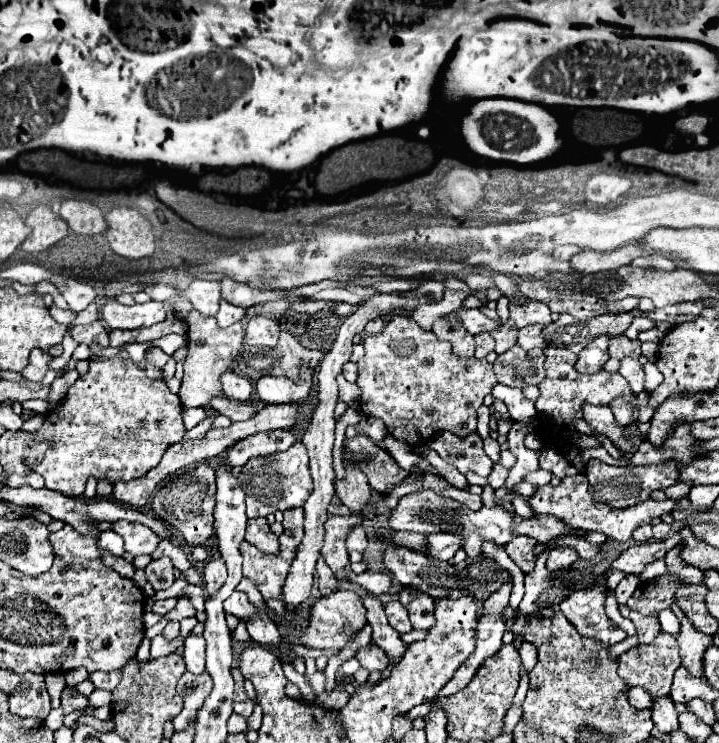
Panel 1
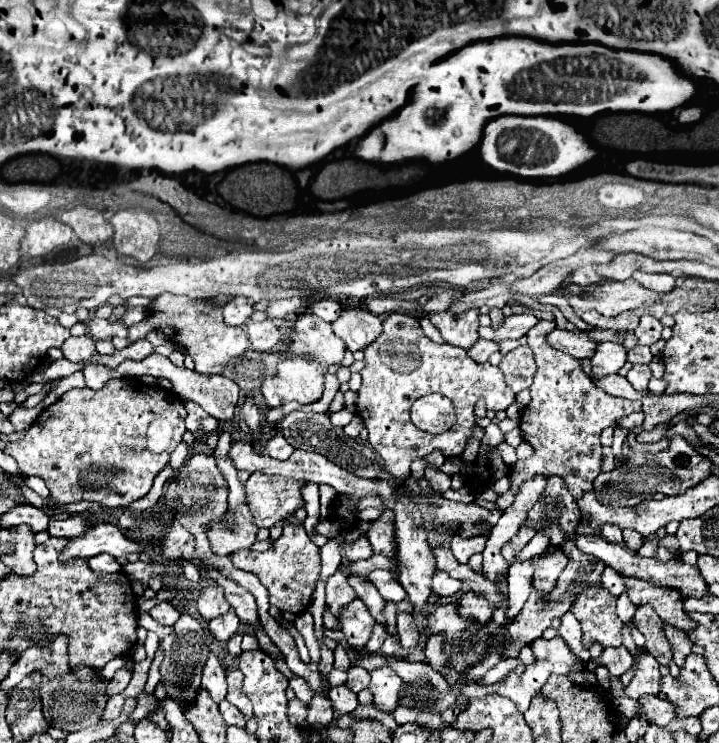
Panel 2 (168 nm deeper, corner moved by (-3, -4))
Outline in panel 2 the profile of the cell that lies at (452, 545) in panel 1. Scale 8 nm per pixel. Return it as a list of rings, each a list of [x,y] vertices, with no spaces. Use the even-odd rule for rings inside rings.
[[[459,534],[451,538],[451,552],[453,556],[457,558],[457,562],[461,564],[467,564],[467,560],[477,554],[477,552],[483,552],[485,548],[485,542],[487,538],[485,536],[471,536],[471,538],[461,538]]]

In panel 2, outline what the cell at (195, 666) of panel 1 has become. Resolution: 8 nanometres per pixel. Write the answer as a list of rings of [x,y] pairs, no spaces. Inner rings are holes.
[[[211,652],[205,666],[203,666],[203,676],[201,676],[201,686],[205,690],[209,690],[211,698],[215,702],[221,702],[225,700],[225,694],[227,694],[227,682],[225,682],[225,672],[223,672],[223,666],[219,662],[219,658]]]

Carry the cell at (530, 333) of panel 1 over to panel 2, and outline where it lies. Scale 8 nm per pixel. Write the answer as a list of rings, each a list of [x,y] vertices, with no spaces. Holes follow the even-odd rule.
[[[555,328],[549,336],[547,336],[547,344],[551,344],[551,348],[565,352],[573,358],[591,358],[591,354],[595,352],[595,342],[589,340],[583,332],[567,332],[567,330],[559,330]]]

